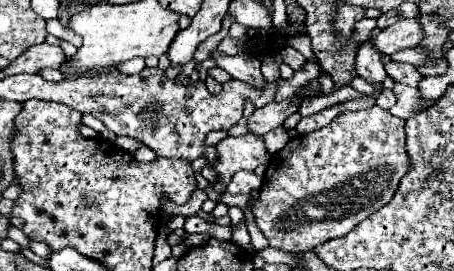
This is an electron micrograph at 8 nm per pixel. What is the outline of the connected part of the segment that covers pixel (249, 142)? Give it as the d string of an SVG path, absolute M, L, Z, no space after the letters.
M246 134L246 136L228 136L218 146L220 160L216 162L214 170L220 174L220 180L212 184L216 192L224 192L230 178L238 170L256 170L262 164L270 162L270 154L264 148L262 136Z

